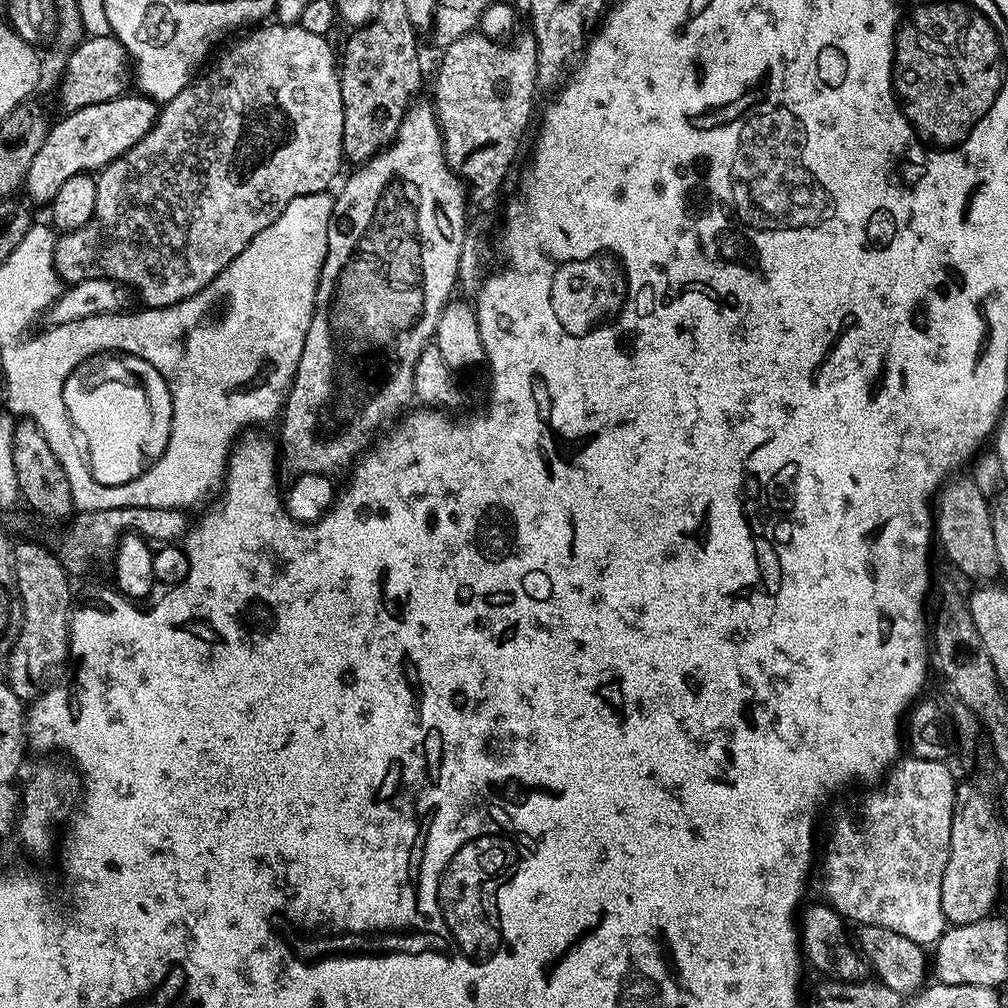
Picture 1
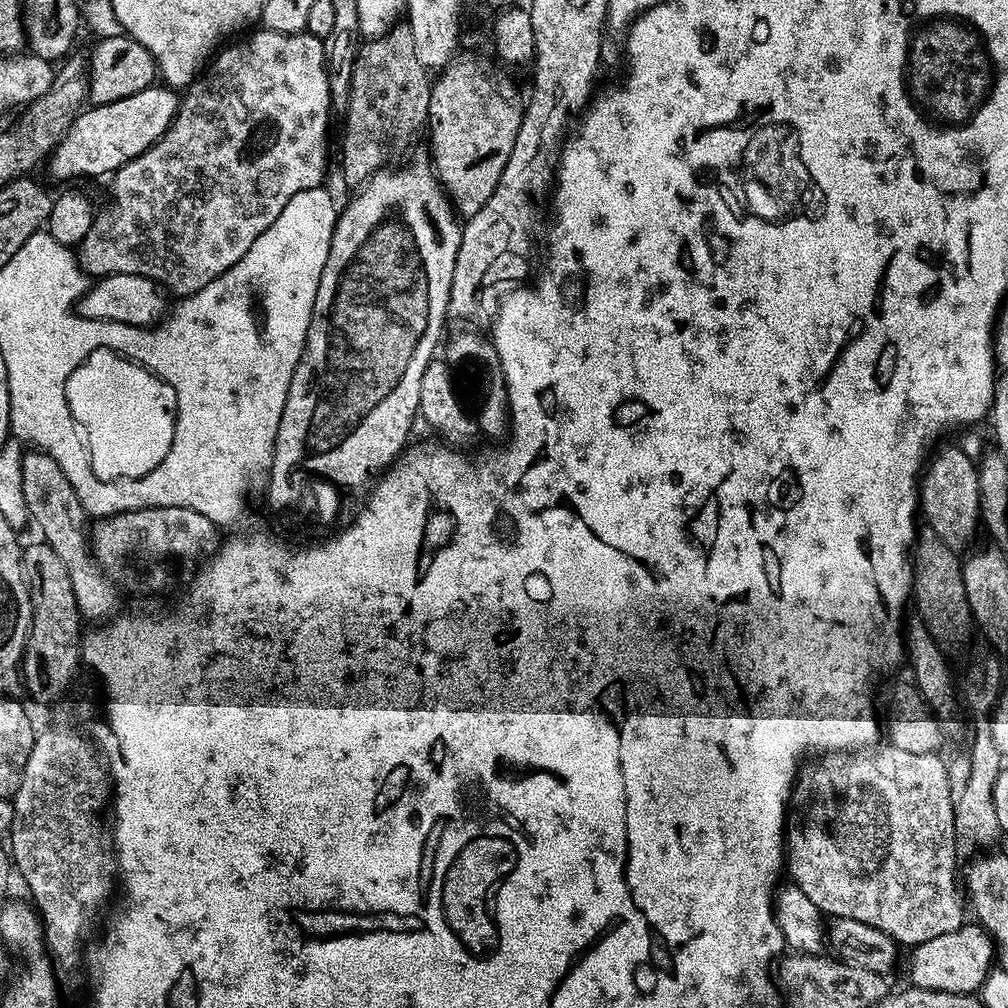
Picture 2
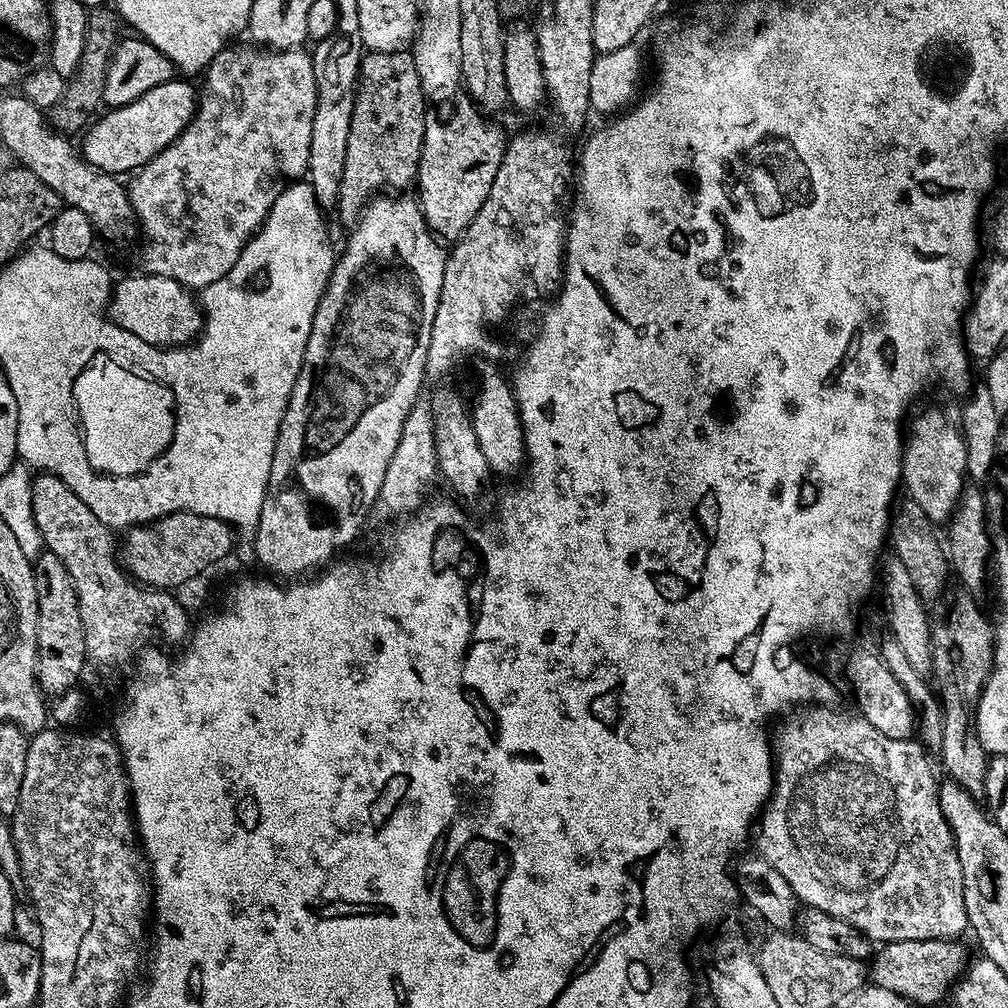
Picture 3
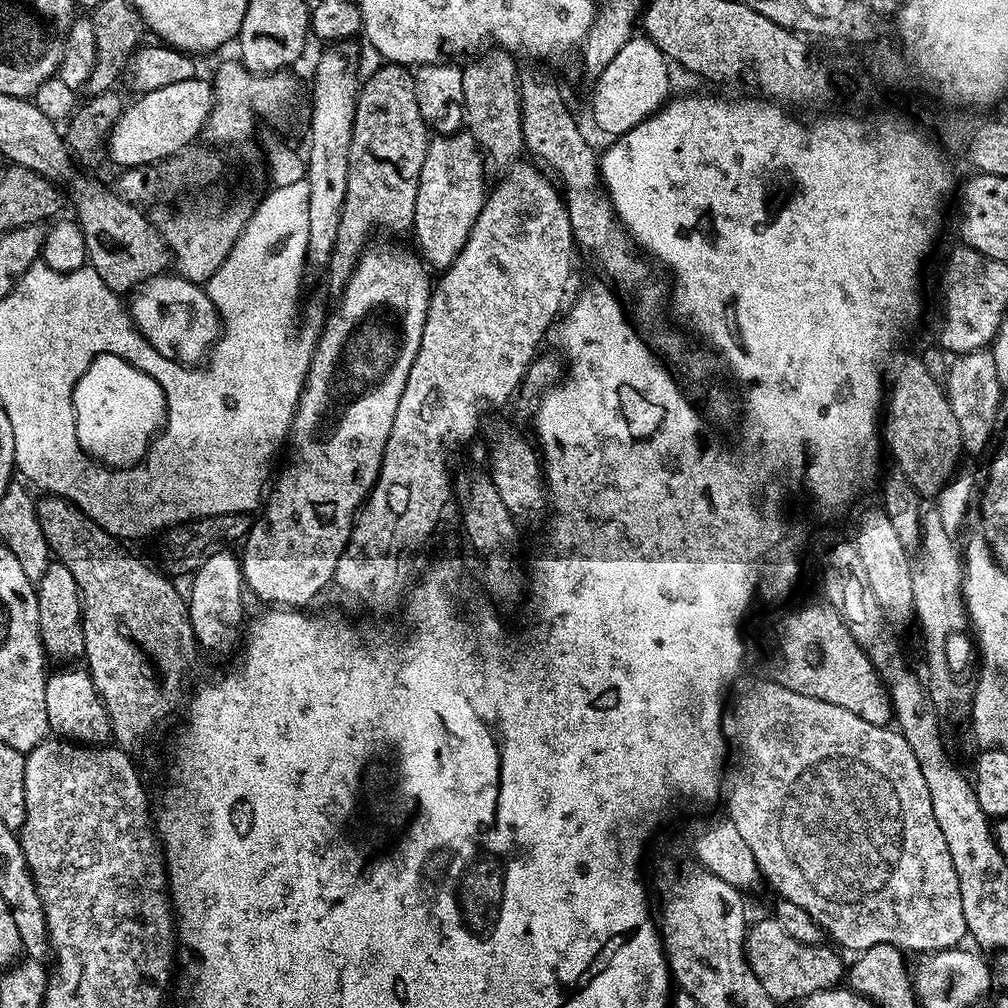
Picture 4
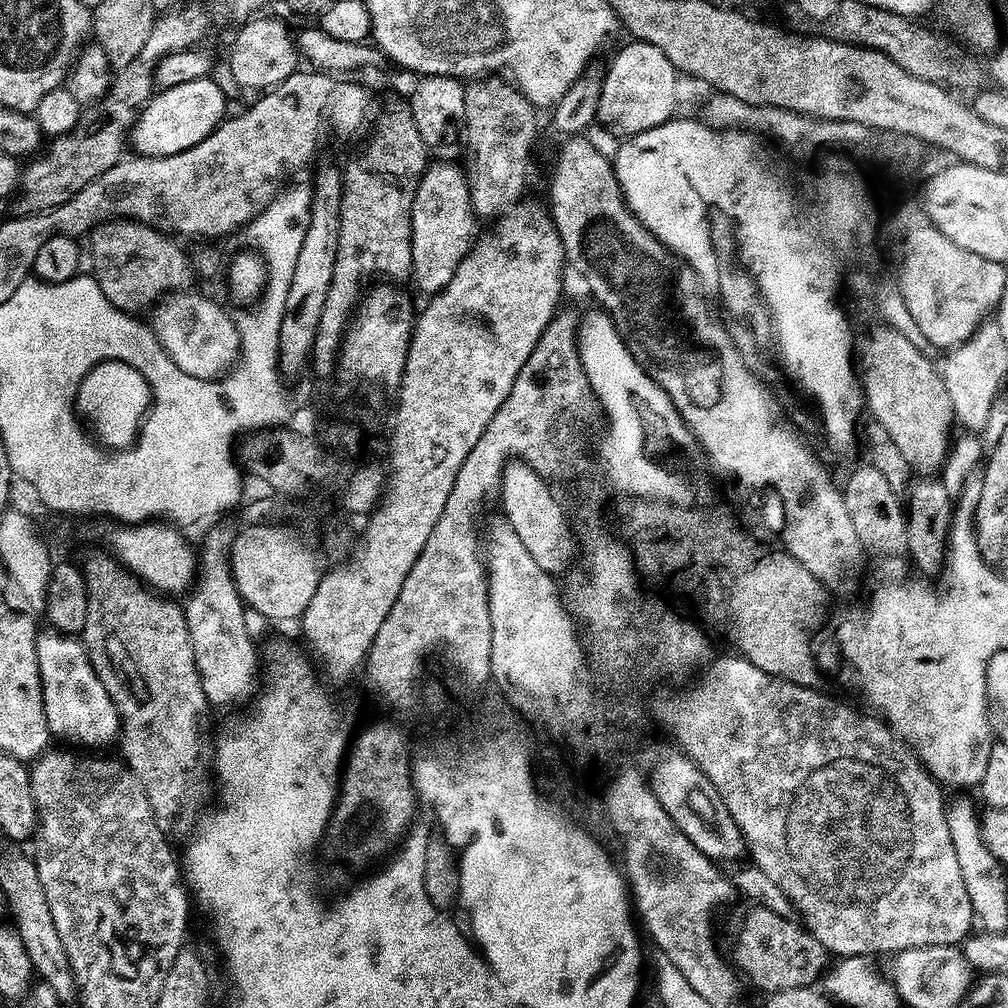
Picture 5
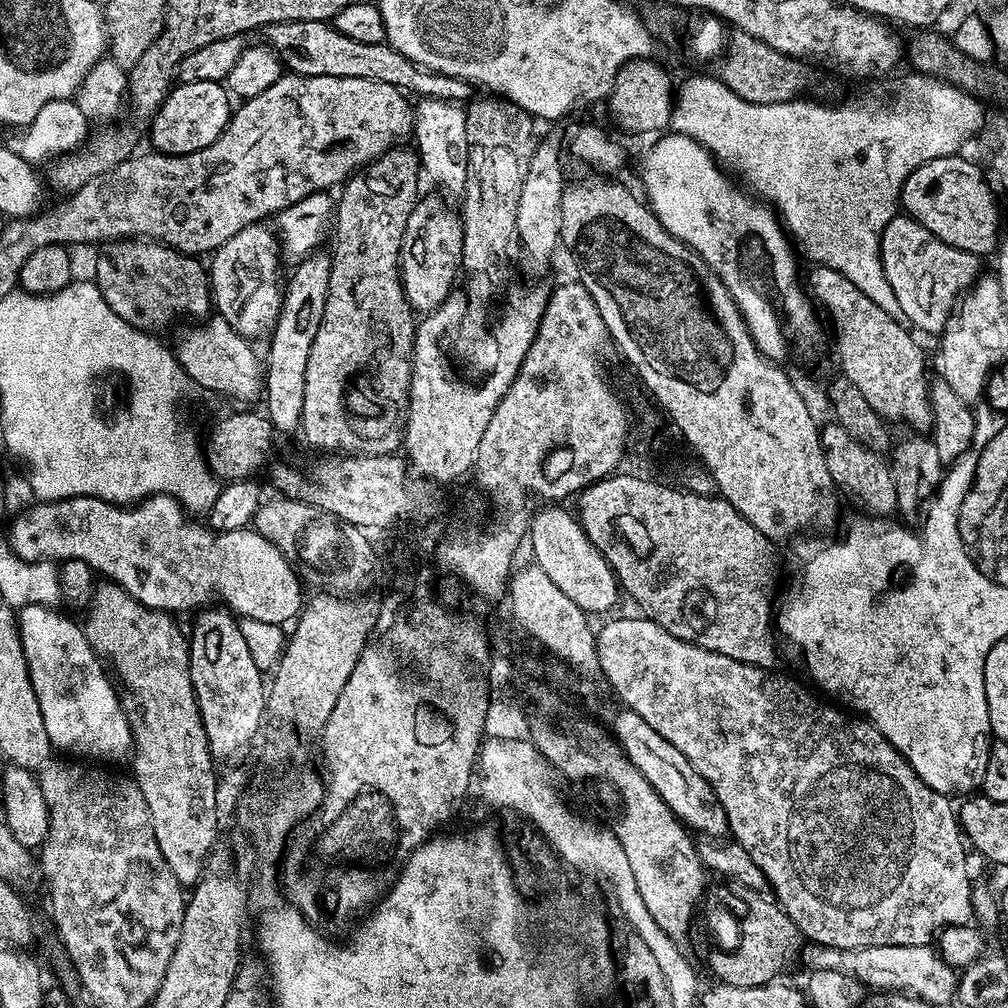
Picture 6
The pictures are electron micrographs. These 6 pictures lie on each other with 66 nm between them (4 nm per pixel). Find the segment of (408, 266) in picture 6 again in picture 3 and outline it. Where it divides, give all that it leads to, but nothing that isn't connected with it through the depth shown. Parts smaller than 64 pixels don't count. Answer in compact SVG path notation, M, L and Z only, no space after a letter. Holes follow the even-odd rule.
M464 98L445 124L424 125L418 199L424 221L445 241L452 242L463 236L470 222L474 222L474 214L482 210L482 202L486 202L486 194L490 194L490 186L494 186L494 174L498 174L498 166L502 166L506 135L488 120L491 119L482 114L471 99Z

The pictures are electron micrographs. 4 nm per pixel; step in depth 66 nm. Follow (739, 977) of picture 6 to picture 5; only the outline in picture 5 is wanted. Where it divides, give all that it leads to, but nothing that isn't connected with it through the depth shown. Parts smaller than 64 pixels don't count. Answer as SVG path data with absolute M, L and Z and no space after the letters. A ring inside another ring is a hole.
M759 906L749 909L744 929L736 940L736 960L734 959L735 967L742 973L743 979L747 983L749 980L754 987L761 988L764 994L815 985L829 967L828 948L822 946L822 942L818 942L818 938L814 938L807 928L774 914L774 910Z

